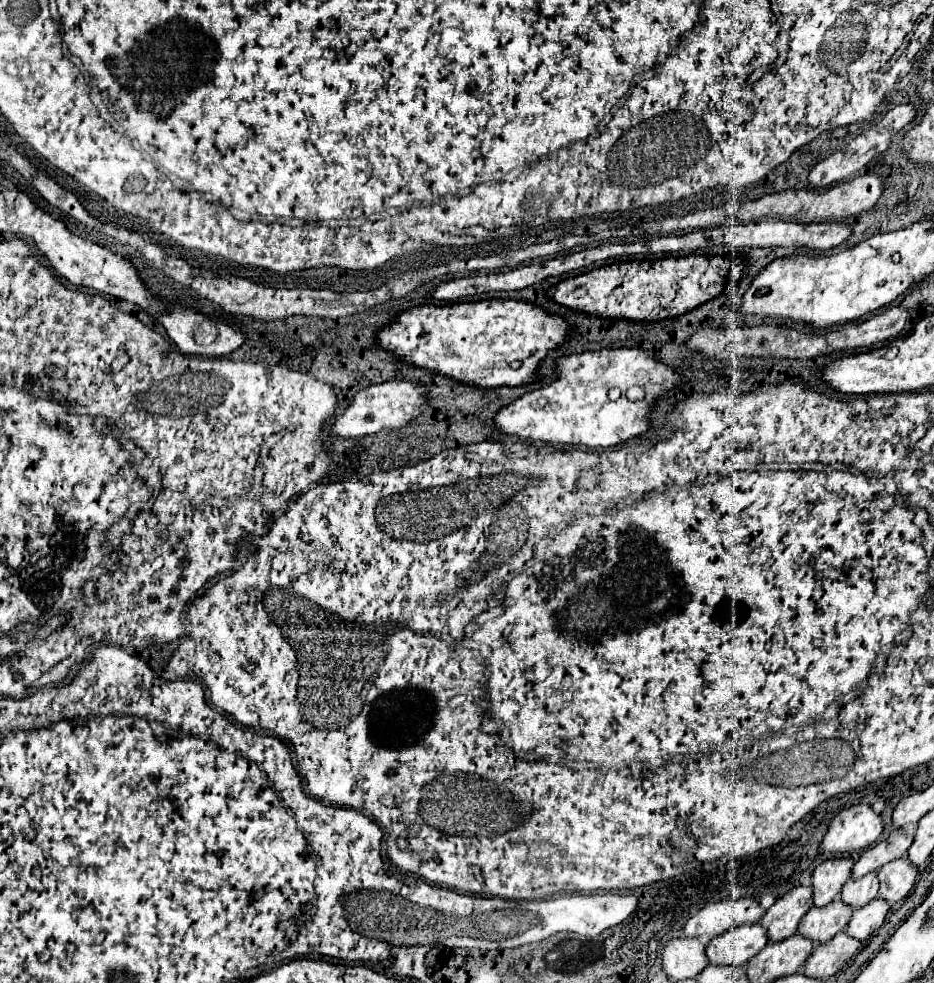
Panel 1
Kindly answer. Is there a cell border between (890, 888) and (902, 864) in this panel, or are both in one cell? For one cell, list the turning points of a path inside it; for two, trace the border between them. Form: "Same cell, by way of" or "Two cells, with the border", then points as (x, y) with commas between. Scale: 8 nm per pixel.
Same cell, by way of (898, 876)

